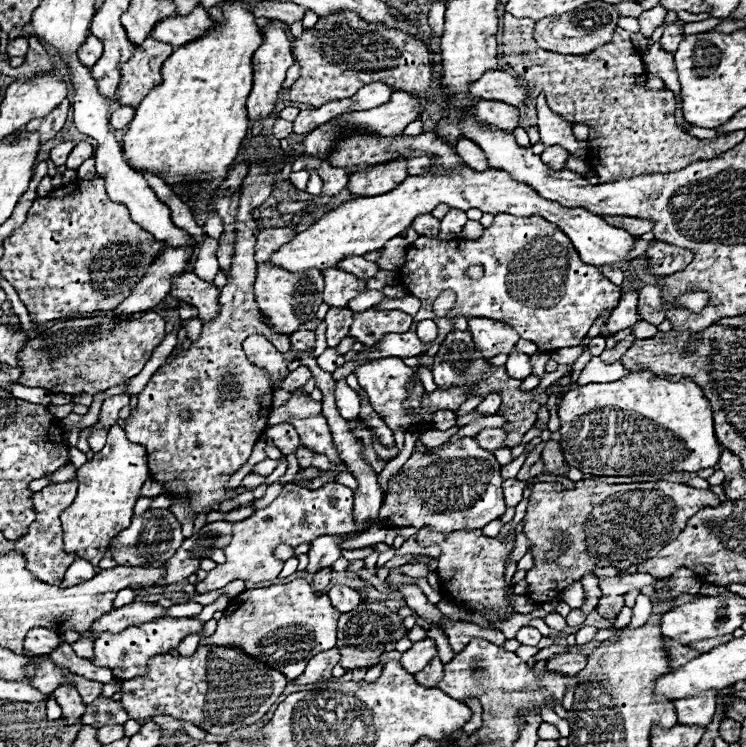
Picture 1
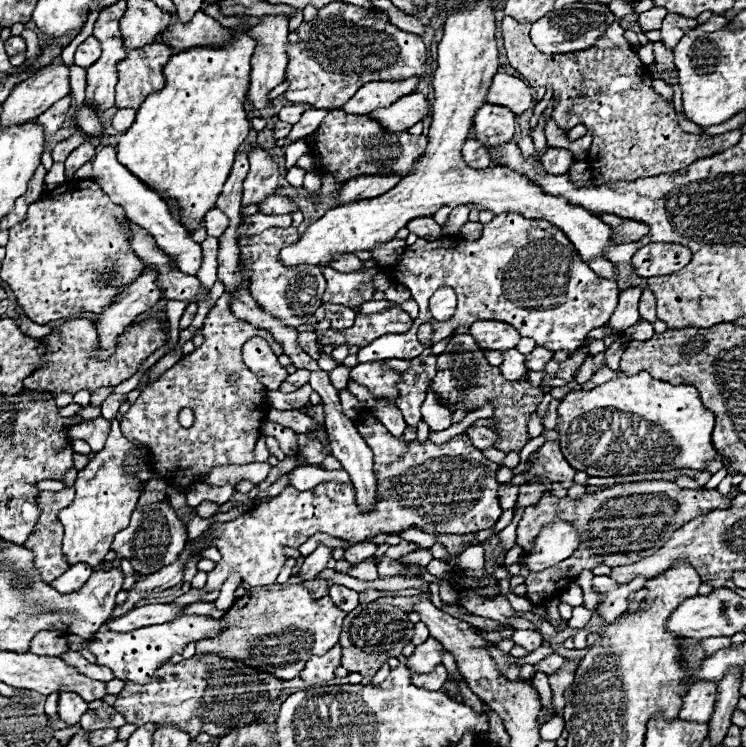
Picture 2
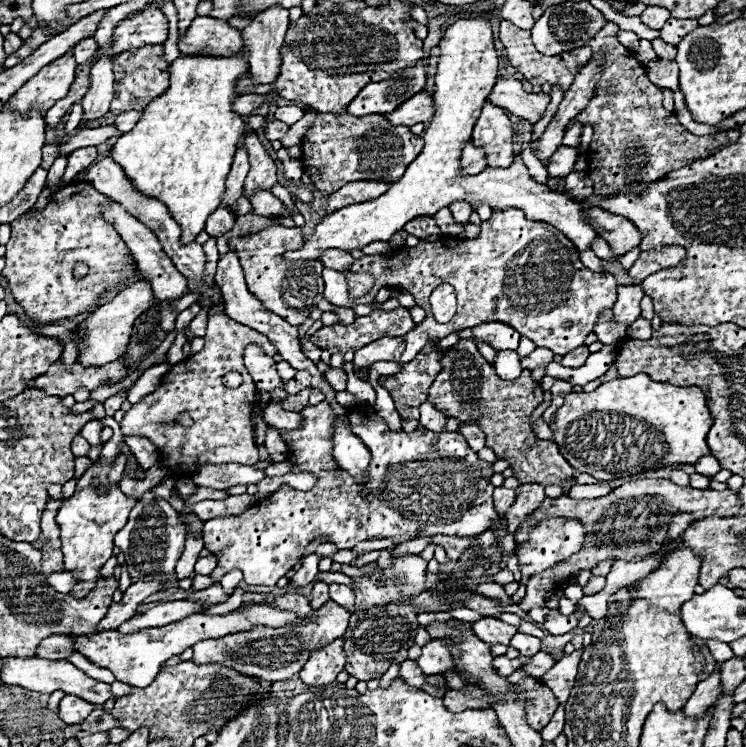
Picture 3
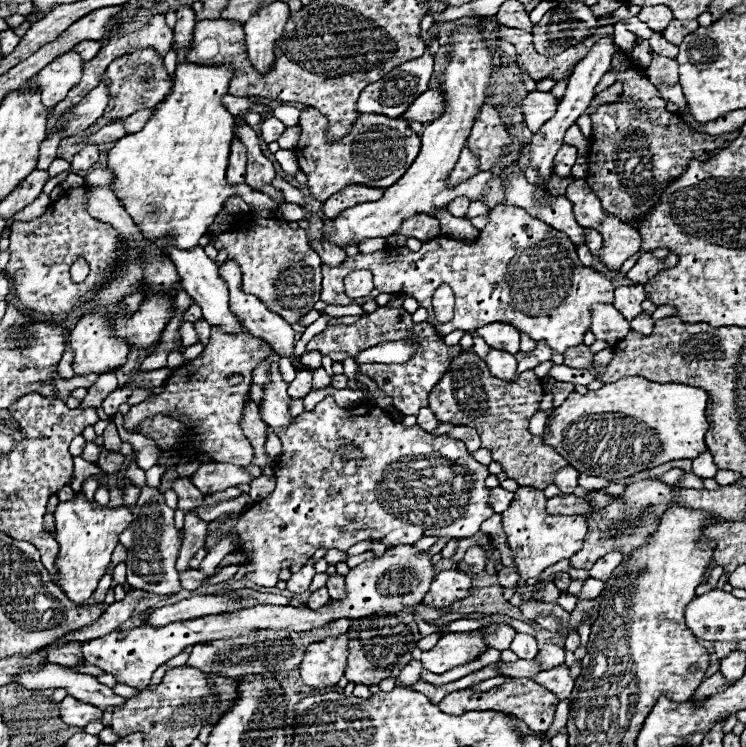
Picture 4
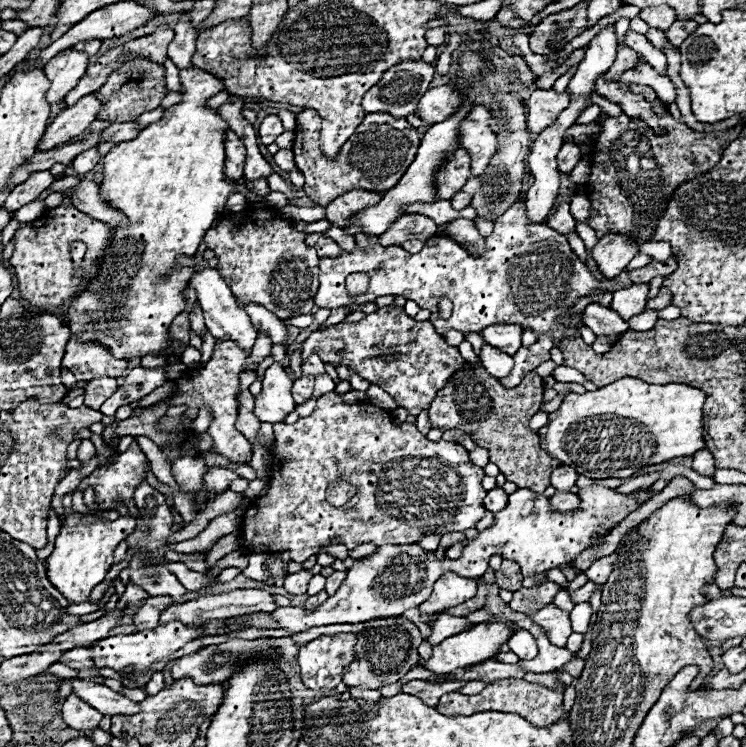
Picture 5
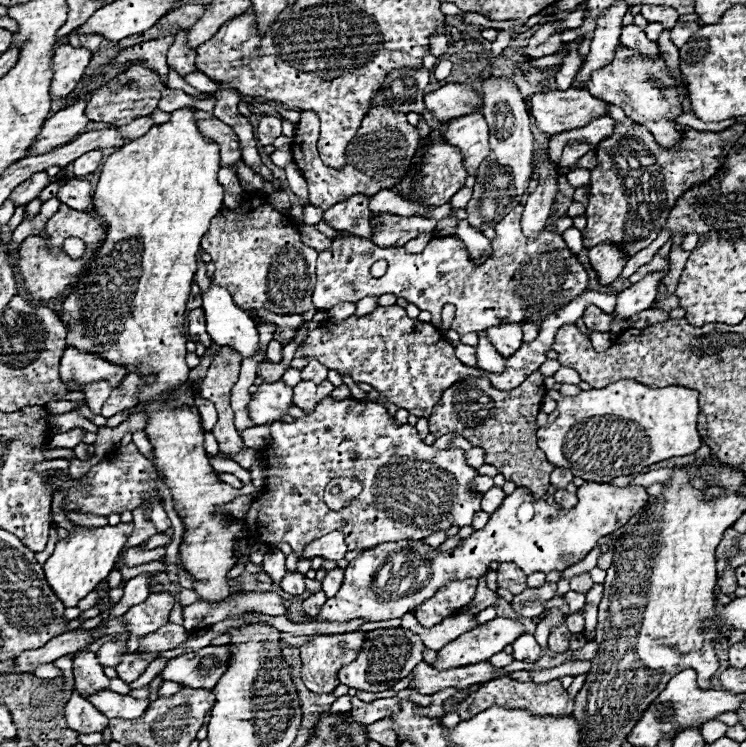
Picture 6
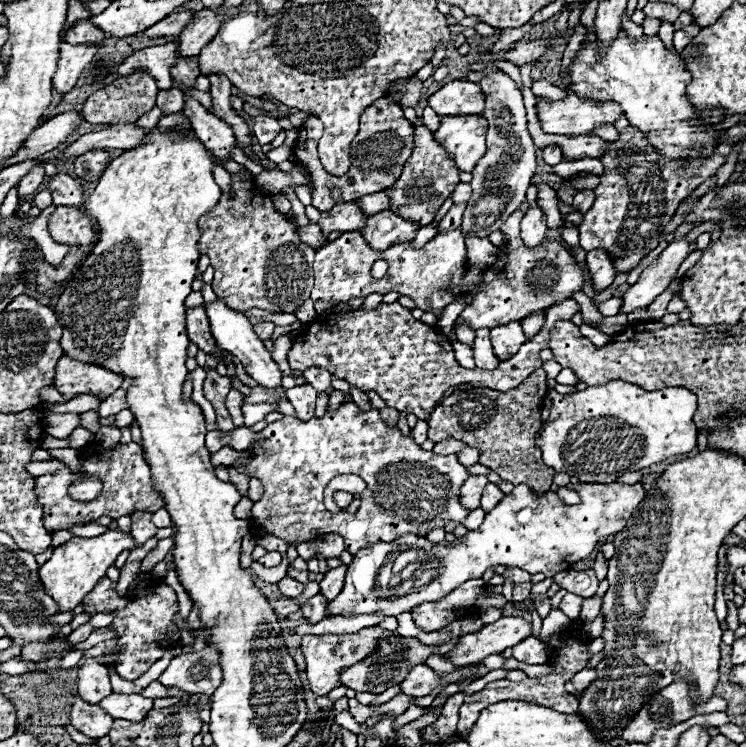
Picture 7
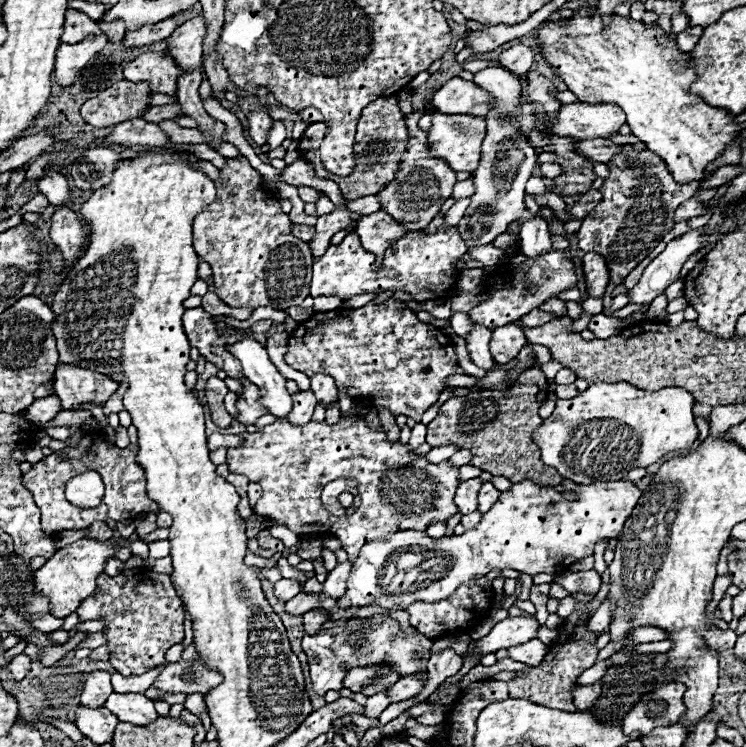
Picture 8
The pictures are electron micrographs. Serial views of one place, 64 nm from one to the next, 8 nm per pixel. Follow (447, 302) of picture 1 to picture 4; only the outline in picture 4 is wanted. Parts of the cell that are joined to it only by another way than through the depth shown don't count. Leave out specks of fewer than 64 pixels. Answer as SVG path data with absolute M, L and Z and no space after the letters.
M440 286L432 296L434 316L438 322L448 322L454 314L454 294L448 286Z

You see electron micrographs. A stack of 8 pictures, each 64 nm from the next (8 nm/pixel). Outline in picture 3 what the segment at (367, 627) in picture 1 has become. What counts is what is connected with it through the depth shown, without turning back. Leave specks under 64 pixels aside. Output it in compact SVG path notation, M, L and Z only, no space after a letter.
M386 604L384 608L364 608L360 612L352 612L348 620L348 630L344 638L344 652L346 652L346 670L350 676L358 680L372 680L378 674L386 672L392 662L402 662L408 658L408 648L414 646L416 636L416 614L418 608L414 606L398 606Z

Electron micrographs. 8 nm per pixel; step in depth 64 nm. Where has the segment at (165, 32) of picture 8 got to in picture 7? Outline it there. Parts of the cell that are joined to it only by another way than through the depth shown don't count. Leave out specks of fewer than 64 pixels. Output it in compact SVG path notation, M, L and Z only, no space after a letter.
M180 10L180 12L172 12L168 18L160 20L158 24L154 24L152 28L144 30L146 36L156 38L156 36L178 36L184 30L184 24L188 24L188 20L192 20L190 10Z

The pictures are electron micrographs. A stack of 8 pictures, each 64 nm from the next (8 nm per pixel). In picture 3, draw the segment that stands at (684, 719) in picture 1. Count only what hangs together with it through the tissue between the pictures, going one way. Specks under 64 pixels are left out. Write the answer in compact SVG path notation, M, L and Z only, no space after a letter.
M710 676L702 682L696 684L696 690L692 692L692 696L688 698L686 706L684 706L684 714L686 716L704 716L708 712L708 708L712 708L712 704L721 692L720 676Z

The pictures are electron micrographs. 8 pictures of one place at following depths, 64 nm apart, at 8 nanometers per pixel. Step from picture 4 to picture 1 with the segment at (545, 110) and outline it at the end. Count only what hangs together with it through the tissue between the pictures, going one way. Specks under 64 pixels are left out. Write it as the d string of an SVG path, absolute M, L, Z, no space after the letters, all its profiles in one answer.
M488 70L482 78L470 84L470 94L484 100L502 100L516 108L524 106L528 92L526 88L504 70Z

